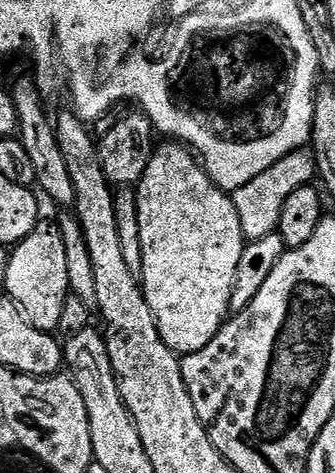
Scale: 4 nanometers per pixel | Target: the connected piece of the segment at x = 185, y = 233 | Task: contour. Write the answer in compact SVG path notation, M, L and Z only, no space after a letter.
M165 141L165 144L154 150L151 161L143 173L141 182L136 184L137 208L139 209L139 241L143 241L143 269L139 276L141 289L145 293L147 305L151 305L153 316L157 322L159 333L171 350L178 356L184 357L203 349L219 333L219 329L230 318L229 302L231 301L231 289L235 285L235 269L239 269L239 257L243 257L243 249L247 242L243 233L243 225L239 225L239 213L233 204L233 196L230 192L217 187L211 181L211 177L205 172L204 166L195 158L194 152L188 146L177 141Z

